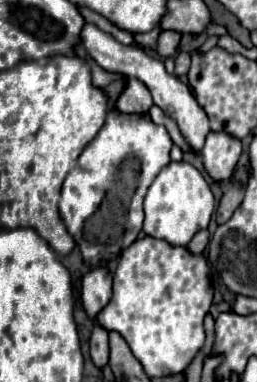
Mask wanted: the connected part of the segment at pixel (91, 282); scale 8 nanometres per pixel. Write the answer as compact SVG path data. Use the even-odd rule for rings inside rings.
M97 266L83 276L83 308L91 320L107 306L112 297L113 274L107 267Z

